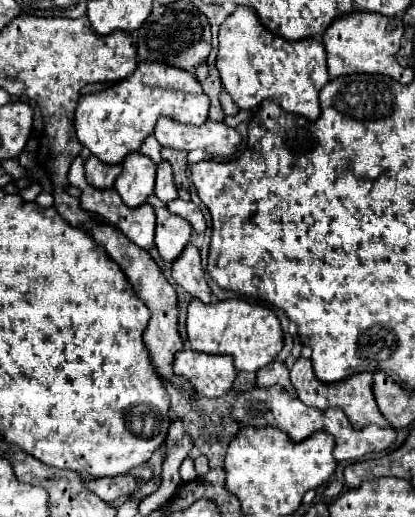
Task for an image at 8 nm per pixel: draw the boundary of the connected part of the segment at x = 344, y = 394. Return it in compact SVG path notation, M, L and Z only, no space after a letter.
M299 357L291 369L291 383L299 395L299 399L309 405L309 407L317 407L317 409L329 409L329 407L337 407L343 409L349 417L349 421L355 425L355 429L363 429L367 425L379 425L379 427L389 427L389 421L381 415L381 411L377 409L375 397L373 397L373 373L355 373L343 381L337 383L323 383L319 379L315 379L315 373L311 369L311 361Z

